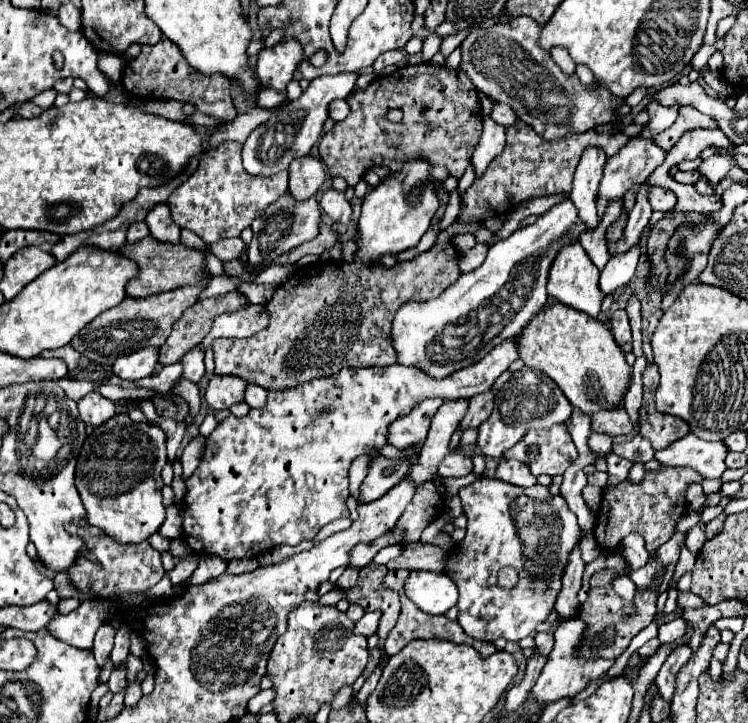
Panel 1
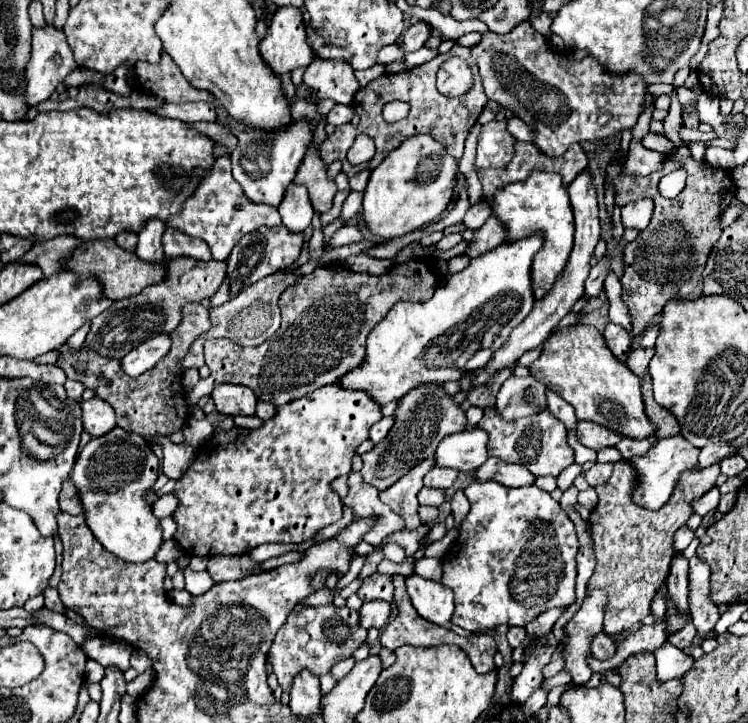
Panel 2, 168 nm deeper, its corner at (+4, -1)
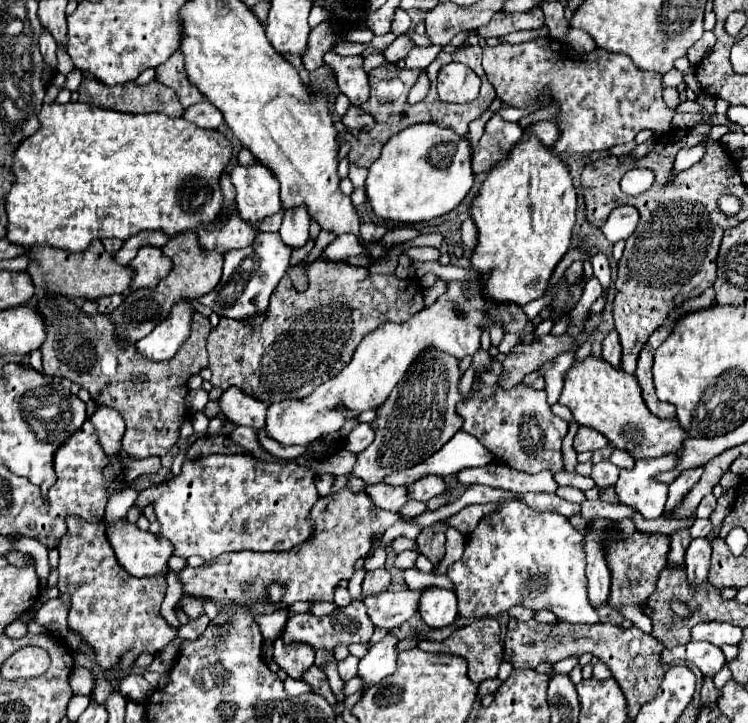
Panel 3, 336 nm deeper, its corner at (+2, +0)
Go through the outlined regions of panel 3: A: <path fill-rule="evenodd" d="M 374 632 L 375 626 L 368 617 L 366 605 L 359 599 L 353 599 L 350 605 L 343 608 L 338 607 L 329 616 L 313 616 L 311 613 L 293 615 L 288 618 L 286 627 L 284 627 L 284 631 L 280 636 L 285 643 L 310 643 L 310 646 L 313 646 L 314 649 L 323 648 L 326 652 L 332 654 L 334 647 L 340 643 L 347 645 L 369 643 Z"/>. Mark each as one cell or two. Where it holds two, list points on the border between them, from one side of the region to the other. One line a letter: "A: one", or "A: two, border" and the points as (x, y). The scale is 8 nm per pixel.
A: one

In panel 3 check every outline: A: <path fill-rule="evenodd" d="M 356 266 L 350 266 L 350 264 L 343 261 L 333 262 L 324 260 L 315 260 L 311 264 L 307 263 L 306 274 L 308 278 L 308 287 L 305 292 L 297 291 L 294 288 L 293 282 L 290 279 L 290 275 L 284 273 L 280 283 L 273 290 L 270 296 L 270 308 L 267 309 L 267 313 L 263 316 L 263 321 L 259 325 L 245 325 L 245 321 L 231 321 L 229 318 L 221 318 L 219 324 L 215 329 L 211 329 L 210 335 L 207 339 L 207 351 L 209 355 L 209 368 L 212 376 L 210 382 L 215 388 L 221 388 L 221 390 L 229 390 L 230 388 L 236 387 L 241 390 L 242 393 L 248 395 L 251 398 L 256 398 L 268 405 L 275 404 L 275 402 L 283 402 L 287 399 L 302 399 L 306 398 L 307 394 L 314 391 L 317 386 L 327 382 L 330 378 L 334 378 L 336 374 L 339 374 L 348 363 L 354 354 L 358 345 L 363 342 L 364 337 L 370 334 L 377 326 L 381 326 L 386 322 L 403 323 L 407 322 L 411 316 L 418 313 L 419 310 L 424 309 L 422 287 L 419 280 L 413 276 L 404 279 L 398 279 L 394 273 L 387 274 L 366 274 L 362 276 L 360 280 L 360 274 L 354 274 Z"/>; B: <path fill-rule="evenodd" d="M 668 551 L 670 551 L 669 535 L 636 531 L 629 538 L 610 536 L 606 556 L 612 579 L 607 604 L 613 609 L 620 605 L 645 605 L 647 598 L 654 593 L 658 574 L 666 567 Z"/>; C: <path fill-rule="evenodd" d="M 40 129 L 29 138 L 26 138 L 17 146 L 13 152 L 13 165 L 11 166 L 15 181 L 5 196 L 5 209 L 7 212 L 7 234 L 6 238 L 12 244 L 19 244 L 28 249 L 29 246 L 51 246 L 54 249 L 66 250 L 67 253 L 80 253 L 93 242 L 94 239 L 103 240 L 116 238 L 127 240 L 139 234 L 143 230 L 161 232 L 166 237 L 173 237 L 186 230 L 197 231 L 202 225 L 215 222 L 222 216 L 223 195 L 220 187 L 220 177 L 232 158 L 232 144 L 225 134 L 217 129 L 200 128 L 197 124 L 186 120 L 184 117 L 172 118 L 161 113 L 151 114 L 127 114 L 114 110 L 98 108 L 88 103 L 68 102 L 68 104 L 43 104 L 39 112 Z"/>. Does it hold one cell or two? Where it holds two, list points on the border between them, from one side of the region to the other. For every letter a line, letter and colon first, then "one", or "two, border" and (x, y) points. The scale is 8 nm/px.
A: one
B: one
C: one

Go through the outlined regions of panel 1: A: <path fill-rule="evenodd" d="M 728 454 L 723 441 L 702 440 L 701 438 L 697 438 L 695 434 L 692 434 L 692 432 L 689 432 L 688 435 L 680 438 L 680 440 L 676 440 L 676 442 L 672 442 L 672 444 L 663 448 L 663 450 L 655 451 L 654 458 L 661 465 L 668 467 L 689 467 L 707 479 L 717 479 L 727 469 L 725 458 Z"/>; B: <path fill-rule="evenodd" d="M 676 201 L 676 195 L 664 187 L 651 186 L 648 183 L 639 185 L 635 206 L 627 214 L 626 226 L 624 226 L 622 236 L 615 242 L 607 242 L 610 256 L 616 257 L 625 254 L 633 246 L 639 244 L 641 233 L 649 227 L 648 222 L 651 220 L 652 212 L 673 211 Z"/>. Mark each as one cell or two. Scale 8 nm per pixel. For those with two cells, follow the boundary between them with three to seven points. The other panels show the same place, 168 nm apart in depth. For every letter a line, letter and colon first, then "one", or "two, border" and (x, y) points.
A: one
B: two, border (652, 186), (646, 192), (646, 201), (653, 211)

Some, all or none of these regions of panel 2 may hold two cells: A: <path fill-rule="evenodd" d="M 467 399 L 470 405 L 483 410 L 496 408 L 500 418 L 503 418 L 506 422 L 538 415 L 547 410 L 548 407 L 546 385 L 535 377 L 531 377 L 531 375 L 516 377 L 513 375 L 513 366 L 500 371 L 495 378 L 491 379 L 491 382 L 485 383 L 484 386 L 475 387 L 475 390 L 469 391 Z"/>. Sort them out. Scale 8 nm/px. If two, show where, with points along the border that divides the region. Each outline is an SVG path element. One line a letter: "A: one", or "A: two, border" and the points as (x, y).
A: two, border (512, 375), (499, 388), (495, 399), (495, 407)

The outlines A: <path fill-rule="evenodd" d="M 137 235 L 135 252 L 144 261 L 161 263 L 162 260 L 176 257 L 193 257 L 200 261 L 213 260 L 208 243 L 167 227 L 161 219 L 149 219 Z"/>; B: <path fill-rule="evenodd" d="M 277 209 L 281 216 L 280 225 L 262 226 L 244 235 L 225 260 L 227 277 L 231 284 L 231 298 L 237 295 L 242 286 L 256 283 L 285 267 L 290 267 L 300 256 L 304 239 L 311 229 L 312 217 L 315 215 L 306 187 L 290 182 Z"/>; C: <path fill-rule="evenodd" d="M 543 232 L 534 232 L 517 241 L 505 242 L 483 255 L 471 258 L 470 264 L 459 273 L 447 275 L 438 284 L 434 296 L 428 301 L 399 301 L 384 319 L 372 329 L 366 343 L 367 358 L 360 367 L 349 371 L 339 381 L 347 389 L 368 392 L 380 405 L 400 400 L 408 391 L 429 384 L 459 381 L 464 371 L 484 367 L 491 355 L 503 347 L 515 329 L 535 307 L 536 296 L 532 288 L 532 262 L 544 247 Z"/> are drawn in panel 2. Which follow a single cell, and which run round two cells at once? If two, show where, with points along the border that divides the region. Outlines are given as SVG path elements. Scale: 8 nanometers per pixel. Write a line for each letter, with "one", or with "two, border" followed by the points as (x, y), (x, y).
A: two, border (167, 227), (161, 239), (166, 258)
B: two, border (281, 224), (289, 230), (296, 232), (304, 231), (306, 233)
C: one

